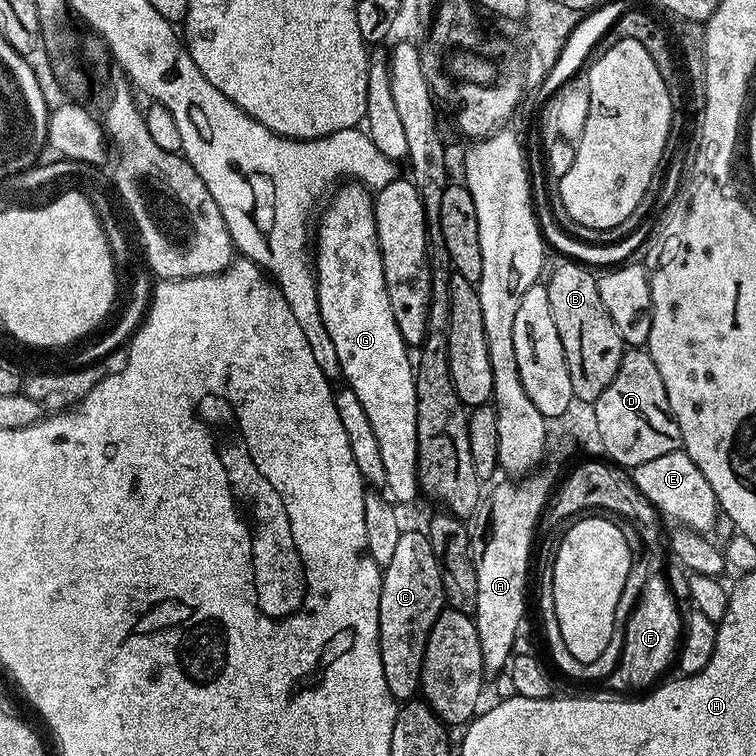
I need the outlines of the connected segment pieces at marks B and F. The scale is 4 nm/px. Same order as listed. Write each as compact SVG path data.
M568 260L550 272L547 273L548 280L546 276L550 314L554 314L554 327L558 330L558 338L562 338L572 395L577 401L594 402L602 390L614 382L614 374L618 374L618 366L626 351L625 342L610 314L606 314L606 306L602 306L595 271Z
M658 574L649 575L640 584L638 591L639 596L631 606L624 626L618 672L624 675L624 680L630 687L648 690L661 679L659 676L671 664L673 667L677 659L678 645L682 639L682 611L676 605L677 597L674 592L664 592L664 588L658 584Z

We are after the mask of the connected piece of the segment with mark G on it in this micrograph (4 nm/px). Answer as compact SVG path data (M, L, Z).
M344 182L331 193L327 201L328 209L321 211L320 229L314 232L314 271L316 274L316 293L318 294L318 310L322 314L322 326L326 326L326 334L330 334L330 342L334 342L334 350L338 354L340 374L343 383L358 396L358 402L362 402L366 410L366 418L370 420L370 427L378 438L378 451L382 454L382 467L386 470L384 484L388 488L387 495L393 501L408 504L420 492L420 479L416 476L416 459L418 458L418 406L416 405L416 374L414 360L408 357L409 345L404 343L402 334L398 330L398 322L394 322L394 310L390 310L390 294L386 294L386 278L382 270L382 254L378 246L378 234L376 233L376 219L374 218L373 193L365 185L359 182Z

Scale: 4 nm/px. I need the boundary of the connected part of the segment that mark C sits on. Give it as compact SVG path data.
M401 531L398 546L382 570L380 581L380 675L386 678L389 697L407 702L420 692L426 642L434 622L446 607L440 563L434 558L434 550L430 550L430 542L423 531Z

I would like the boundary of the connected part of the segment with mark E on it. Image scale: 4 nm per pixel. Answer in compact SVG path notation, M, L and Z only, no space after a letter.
M686 451L661 454L650 462L642 462L642 466L631 469L630 472L636 489L660 513L661 517L668 516L677 525L683 526L691 531L708 534L715 529L717 519L721 515L720 503L716 501L714 490L710 482L706 482L706 474L694 466L694 458Z

